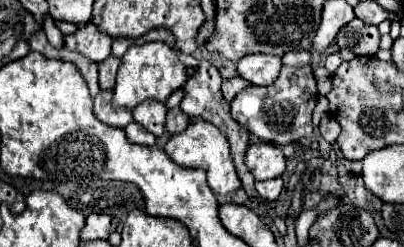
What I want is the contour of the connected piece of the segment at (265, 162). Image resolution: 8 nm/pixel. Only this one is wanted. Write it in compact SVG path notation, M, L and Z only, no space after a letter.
M266 143L250 145L244 161L256 181L276 179L284 173L284 167L286 167L286 157L282 149L278 149L276 145L266 145Z

